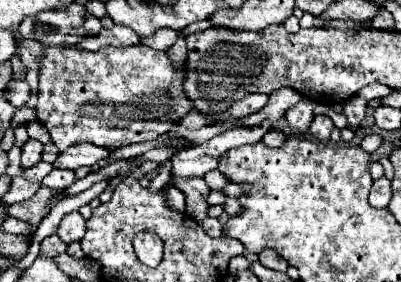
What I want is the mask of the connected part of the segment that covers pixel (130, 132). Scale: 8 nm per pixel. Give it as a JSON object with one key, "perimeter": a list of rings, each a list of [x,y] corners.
{"perimeter":[[[56,45],[44,47],[38,61],[40,93],[36,115],[38,121],[48,129],[52,143],[58,147],[58,151],[66,151],[70,145],[82,141],[108,149],[152,141],[166,133],[172,125],[180,123],[192,111],[192,101],[182,87],[184,69],[174,69],[166,51],[156,51],[146,45],[120,48],[106,46],[98,51],[86,51],[78,45]]]}

